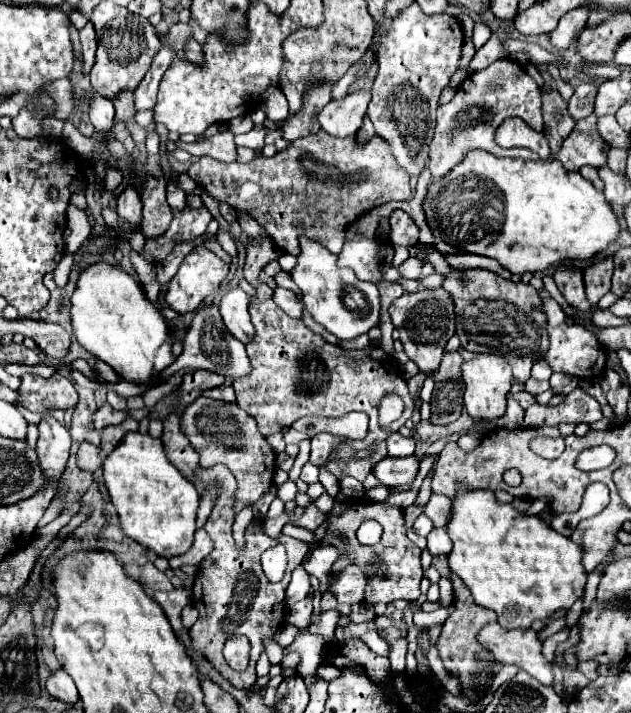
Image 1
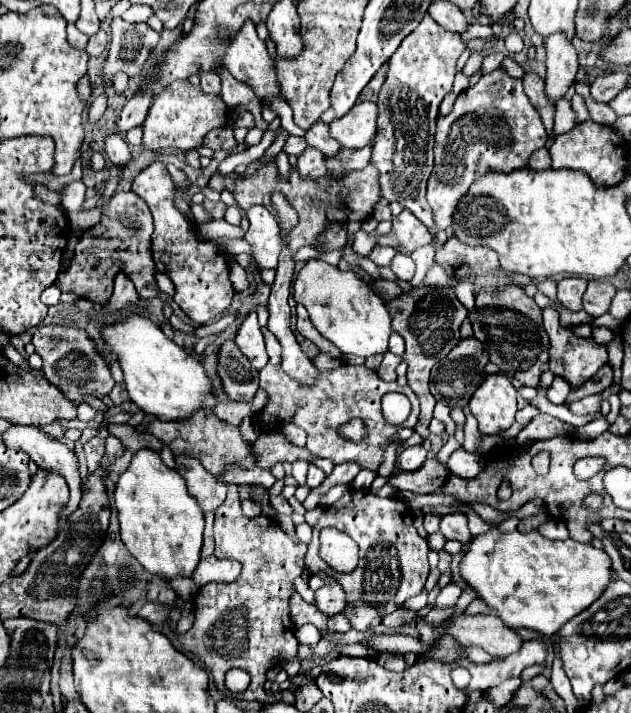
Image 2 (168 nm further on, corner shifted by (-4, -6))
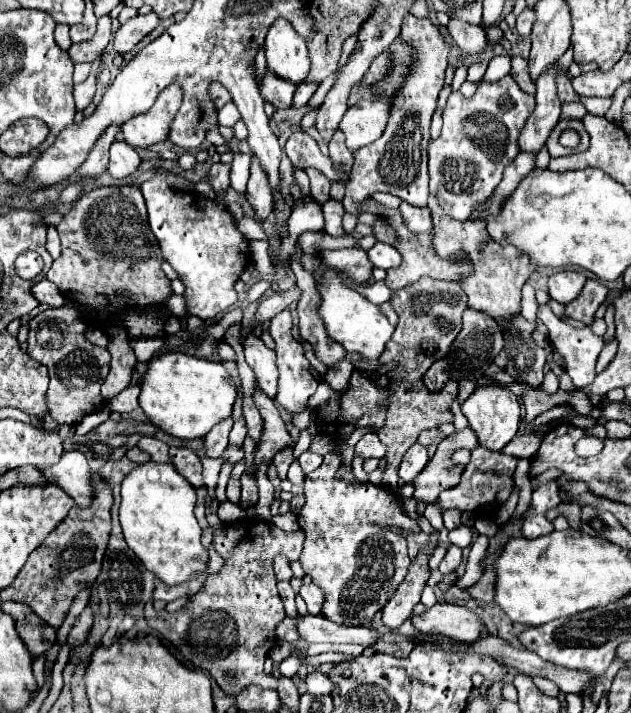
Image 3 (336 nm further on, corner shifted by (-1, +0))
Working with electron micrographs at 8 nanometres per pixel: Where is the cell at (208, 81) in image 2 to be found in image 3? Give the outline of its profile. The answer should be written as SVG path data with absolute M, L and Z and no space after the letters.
M213 83L213 85L211 85L211 99L215 101L217 109L221 109L225 103L231 101L231 95L229 95L219 83Z

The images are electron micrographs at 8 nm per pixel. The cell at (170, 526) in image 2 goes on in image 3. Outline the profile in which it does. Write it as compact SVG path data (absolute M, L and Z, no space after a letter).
M171 463L137 465L121 485L119 519L129 549L165 585L181 585L207 571L209 555L201 543L201 527L193 515L195 487Z

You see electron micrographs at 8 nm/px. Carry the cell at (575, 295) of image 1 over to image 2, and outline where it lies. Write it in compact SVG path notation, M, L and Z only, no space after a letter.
M564 277L558 281L558 301L570 311L582 309L584 291L586 291L586 279L582 277Z

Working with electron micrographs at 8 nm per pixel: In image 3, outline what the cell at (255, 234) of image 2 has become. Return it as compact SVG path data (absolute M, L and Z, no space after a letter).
M253 155L251 159L251 177L247 183L247 193L245 193L249 205L255 209L259 219L267 219L267 215L273 209L273 195L271 195L271 185L267 181L267 173L263 173L263 167L259 165L259 159Z

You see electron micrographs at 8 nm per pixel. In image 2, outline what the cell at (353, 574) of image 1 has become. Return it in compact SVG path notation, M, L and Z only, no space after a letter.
M338 581L324 585L316 591L316 607L324 611L326 615L336 615L346 609L346 593L342 591L342 585Z

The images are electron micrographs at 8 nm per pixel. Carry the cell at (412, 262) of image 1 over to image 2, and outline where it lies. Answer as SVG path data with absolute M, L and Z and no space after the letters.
M396 255L394 261L392 261L392 271L394 275L400 279L400 281L410 281L414 277L414 271L416 271L416 265L410 257L406 255Z

